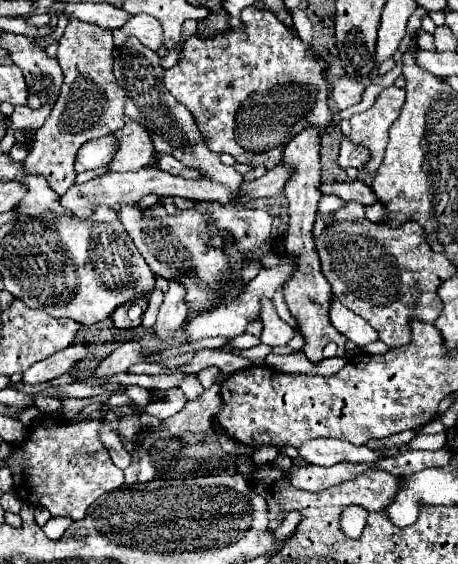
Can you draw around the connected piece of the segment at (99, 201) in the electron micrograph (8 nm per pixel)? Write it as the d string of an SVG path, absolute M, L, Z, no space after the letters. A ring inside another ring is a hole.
M142 168L138 172L110 172L104 176L98 176L90 182L84 184L76 184L72 186L62 198L60 204L62 208L66 208L74 218L86 220L94 214L96 206L108 206L112 210L120 210L122 204L136 204L142 196L146 194L164 194L164 196L184 196L184 198L192 198L192 200L218 200L218 202L226 202L230 200L230 192L228 188L222 188L218 184L212 184L208 180L184 180L172 174L166 174L162 170L154 170L154 168Z

